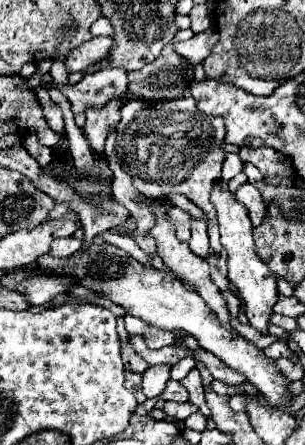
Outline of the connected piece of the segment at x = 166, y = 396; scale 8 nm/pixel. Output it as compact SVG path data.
M173 379L167 383L163 395L159 395L159 397L161 397L163 401L177 401L177 403L183 403L183 401L189 399L185 387L183 387L179 381L173 381Z

